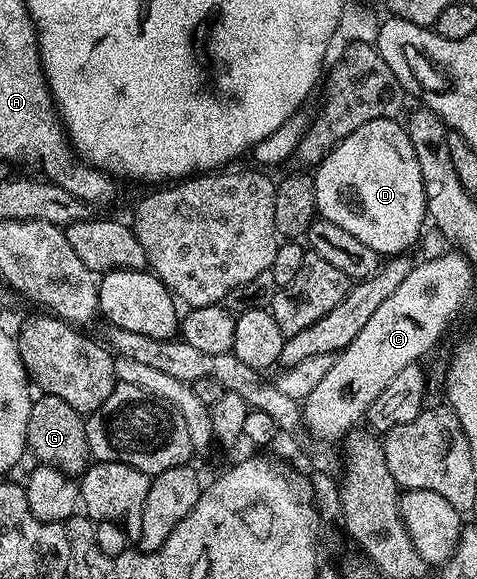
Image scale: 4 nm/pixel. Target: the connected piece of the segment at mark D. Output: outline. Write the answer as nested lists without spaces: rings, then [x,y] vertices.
[[[397,119],[369,120],[364,126],[352,130],[317,165],[314,177],[316,212],[321,219],[348,230],[353,237],[370,246],[382,258],[405,253],[419,243],[428,213],[424,198],[424,182],[420,178],[420,166],[416,163],[416,150],[408,138],[405,127]]]

